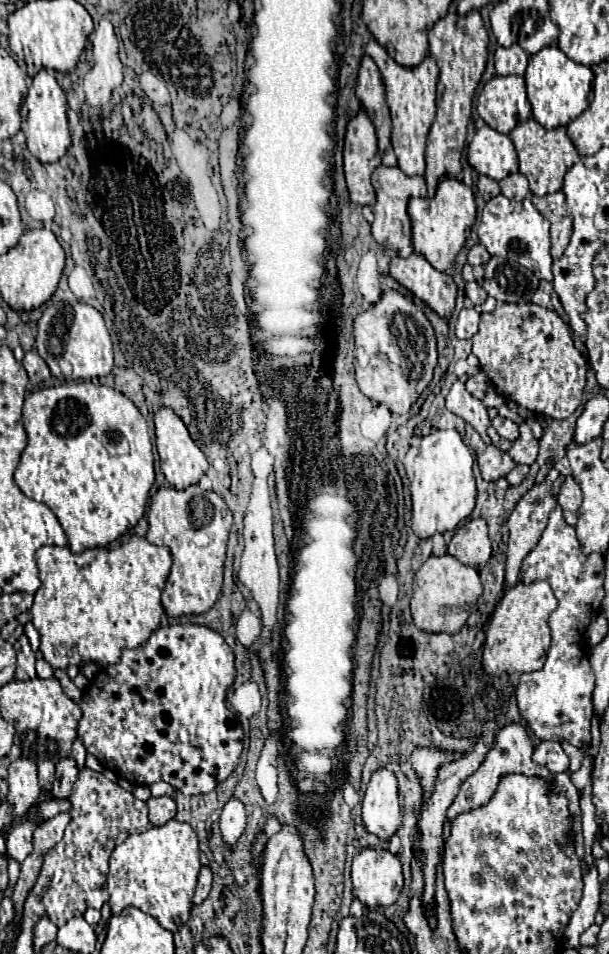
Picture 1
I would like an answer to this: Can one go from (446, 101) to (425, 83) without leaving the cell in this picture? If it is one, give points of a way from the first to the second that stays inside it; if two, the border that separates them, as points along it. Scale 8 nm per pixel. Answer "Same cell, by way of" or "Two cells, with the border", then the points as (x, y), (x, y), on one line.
Two cells, with the border (424, 175), (426, 171), (424, 154), (431, 125), (436, 119), (437, 85), (439, 84), (440, 77), (437, 62), (431, 57), (431, 54), (428, 54)

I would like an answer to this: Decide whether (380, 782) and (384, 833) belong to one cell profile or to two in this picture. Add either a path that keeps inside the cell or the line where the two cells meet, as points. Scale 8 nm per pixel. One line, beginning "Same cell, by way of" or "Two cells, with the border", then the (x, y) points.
Same cell, by way of (387, 833)

